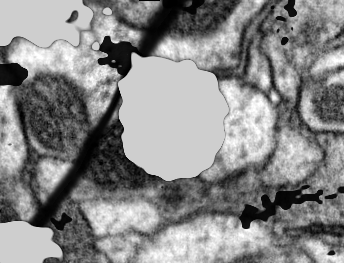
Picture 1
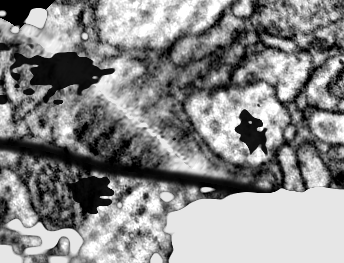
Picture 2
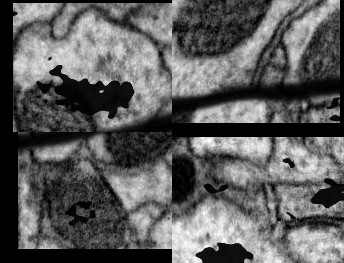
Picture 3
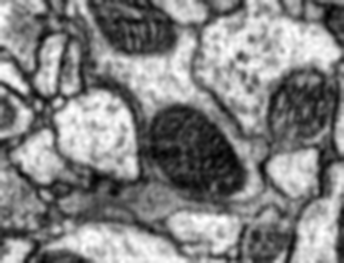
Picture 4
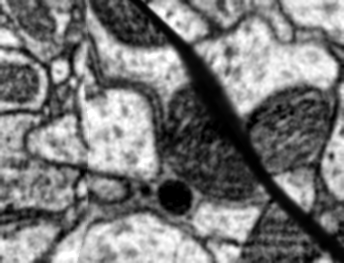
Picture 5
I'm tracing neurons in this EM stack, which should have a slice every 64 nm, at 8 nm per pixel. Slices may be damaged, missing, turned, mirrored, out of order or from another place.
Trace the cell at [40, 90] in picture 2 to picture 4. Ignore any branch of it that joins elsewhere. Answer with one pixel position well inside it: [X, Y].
[266, 241]

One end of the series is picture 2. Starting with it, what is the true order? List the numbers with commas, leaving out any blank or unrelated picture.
2, 4, 1, 5, 3

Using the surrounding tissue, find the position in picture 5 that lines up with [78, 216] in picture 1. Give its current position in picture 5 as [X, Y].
[262, 224]

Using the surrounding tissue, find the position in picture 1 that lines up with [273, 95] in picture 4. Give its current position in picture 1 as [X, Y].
[81, 103]

